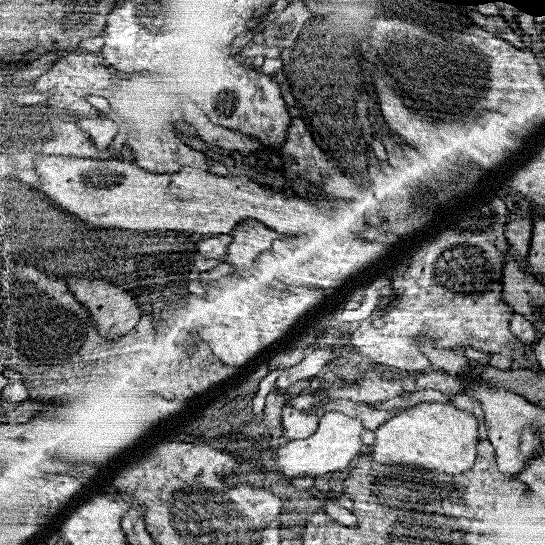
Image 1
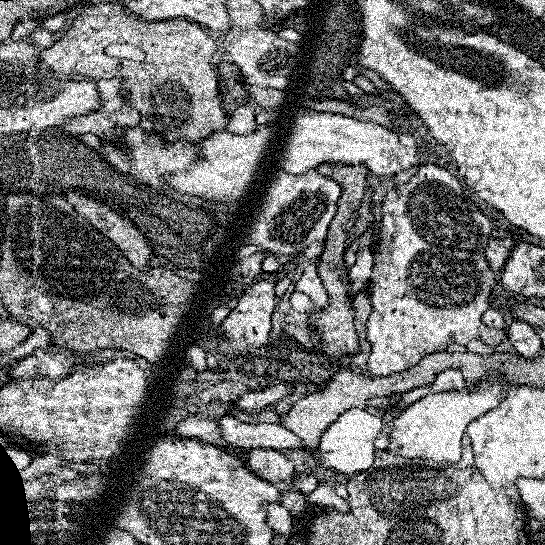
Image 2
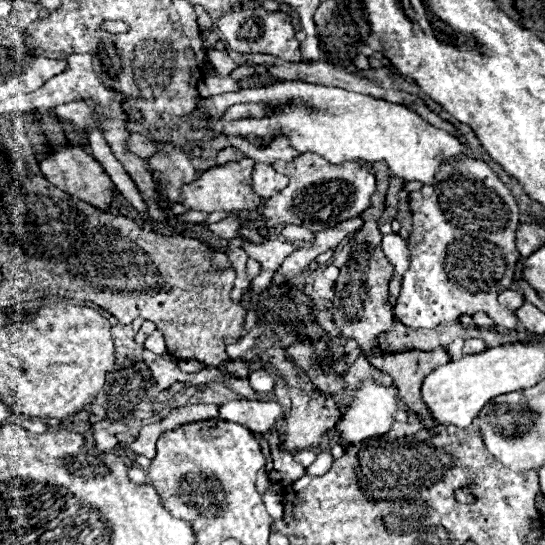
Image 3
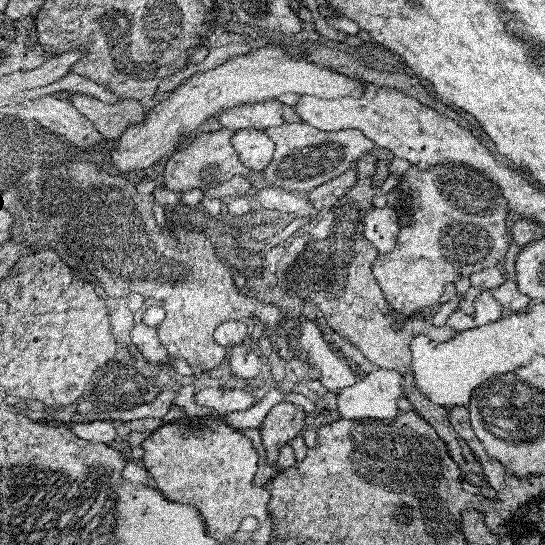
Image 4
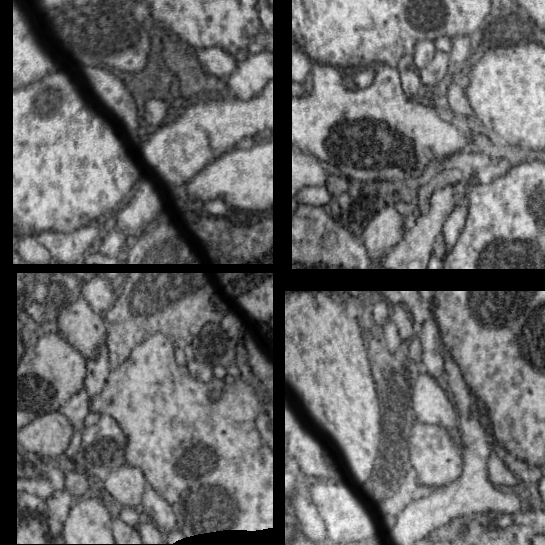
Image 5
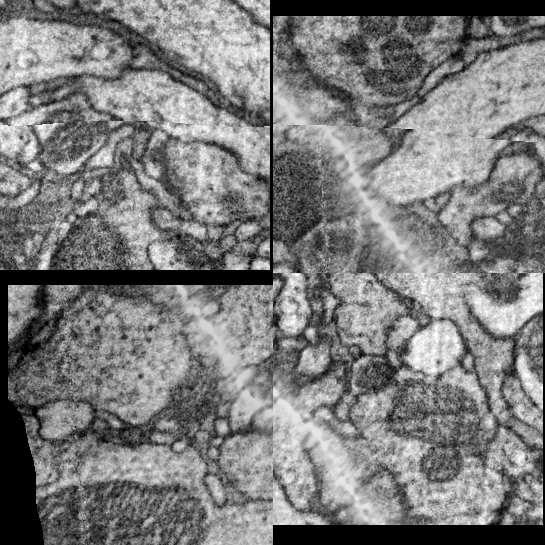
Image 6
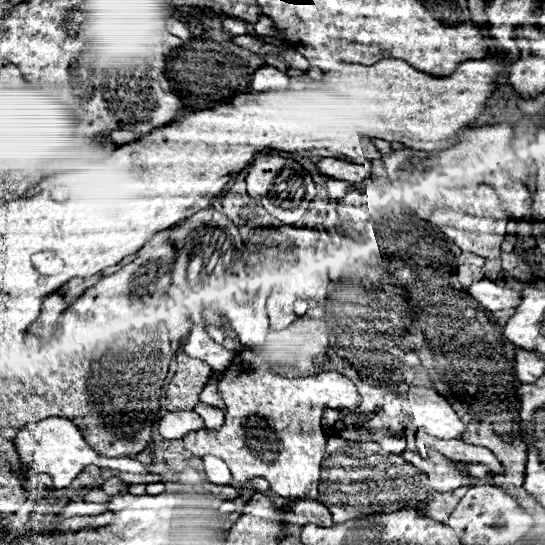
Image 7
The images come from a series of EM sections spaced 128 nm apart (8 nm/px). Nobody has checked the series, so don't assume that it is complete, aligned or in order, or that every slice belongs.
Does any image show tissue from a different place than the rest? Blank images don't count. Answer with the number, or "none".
5

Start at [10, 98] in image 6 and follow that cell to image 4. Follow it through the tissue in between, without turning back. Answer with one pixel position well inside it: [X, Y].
[261, 117]

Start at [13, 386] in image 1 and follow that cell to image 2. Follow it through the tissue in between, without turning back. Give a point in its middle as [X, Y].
[40, 339]

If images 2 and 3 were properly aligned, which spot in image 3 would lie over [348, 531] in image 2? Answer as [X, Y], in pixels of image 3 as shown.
[338, 505]

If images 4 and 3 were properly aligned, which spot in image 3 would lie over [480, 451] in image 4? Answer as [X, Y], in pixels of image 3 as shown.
[479, 464]

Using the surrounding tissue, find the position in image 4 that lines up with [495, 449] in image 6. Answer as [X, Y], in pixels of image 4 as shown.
[457, 513]

